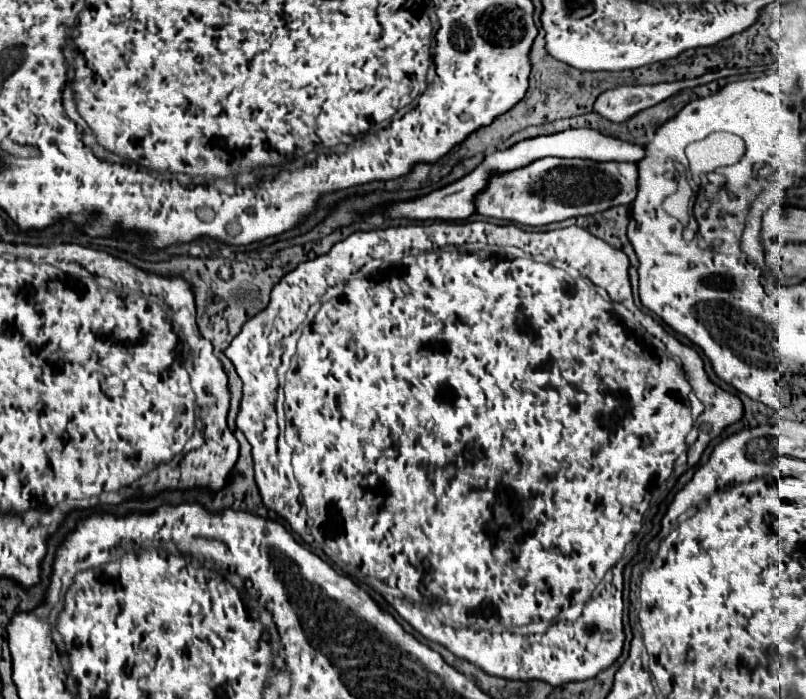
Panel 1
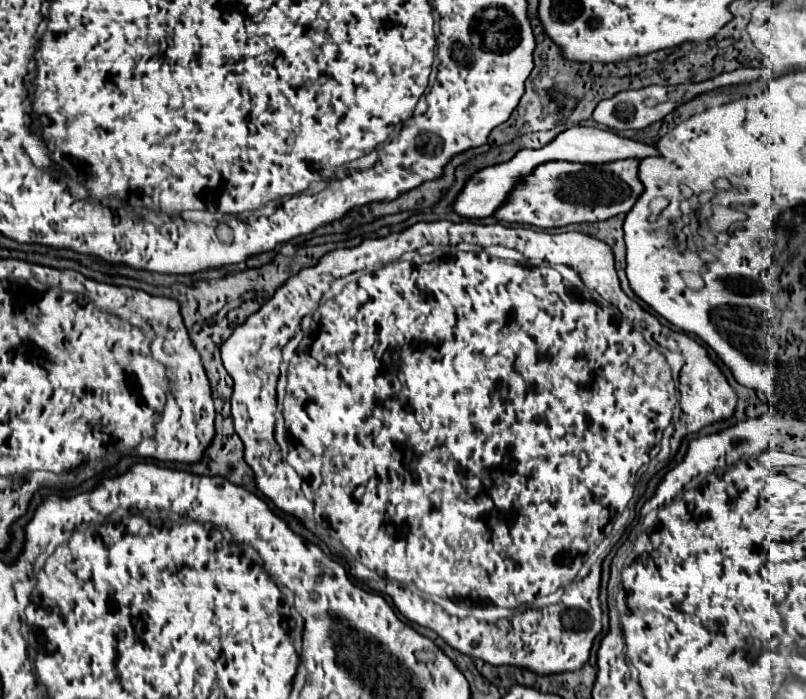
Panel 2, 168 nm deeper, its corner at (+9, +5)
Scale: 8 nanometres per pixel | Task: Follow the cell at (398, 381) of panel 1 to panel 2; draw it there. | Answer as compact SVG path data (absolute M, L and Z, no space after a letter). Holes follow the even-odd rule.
M465 220L465 221L463 221L463 223L453 223L453 222L451 222L451 221L434 221L434 222L424 222L424 221L421 221L421 222L417 222L417 223L415 223L415 224L414 224L414 225L411 225L411 227L407 227L407 229L405 229L405 231L399 231L399 233L389 233L389 235L387 235L387 237L379 237L379 239L363 239L363 241L361 241L361 243L359 243L359 245L357 245L357 247L345 247L345 249L337 249L337 251L331 251L331 253L327 253L327 255L325 255L325 257L321 257L321 259L319 259L319 263L317 263L317 265L315 265L315 267L305 267L305 269L301 269L301 271L299 271L299 273L297 273L297 275L293 275L293 277L289 277L289 279L287 279L287 281L285 281L285 283L283 283L283 285L281 285L281 287L279 287L279 289L277 289L277 291L275 291L275 295L273 295L273 297L271 297L271 299L269 299L269 301L267 301L267 303L265 303L265 305L263 305L263 307L261 307L261 309L259 309L259 311L257 311L257 313L253 313L253 315L249 315L249 319L247 319L247 321L245 321L245 323L241 323L241 327L235 327L235 331L233 331L233 335L231 335L231 337L229 337L229 339L227 339L227 341L225 341L225 343L221 343L221 359L223 359L223 365L225 365L225 369L227 369L227 373L229 373L229 375L231 375L231 377L233 377L233 381L235 381L235 387L233 387L233 395L231 395L231 413L233 413L233 423L235 423L235 433L237 433L237 435L239 435L239 437L240 437L240 439L241 439L241 441L243 441L243 443L245 443L245 461L247 461L247 465L249 465L249 467L251 467L251 469L253 469L253 473L255 473L255 485L257 485L257 489L259 489L259 491L261 491L261 493L263 493L263 495L265 495L265 497L269 497L269 499L271 499L271 501L273 501L273 503L275 503L275 505L277 505L277 499L279 499L279 501L281 501L281 503L279 503L279 505L277 505L277 509L279 509L279 507L287 507L287 509L281 509L281 511L283 511L283 513L287 513L287 515L293 515L293 516L295 516L295 517L297 517L297 519L299 519L299 521L301 521L301 523L303 523L303 525L305 525L305 527L307 527L307 529L311 529L311 531L313 531L313 533L315 533L315 535L317 535L317 537L321 537L321 539L323 539L323 541L325 541L325 545L327 545L327 547L331 547L331 551L333 551L333 553L337 553L337 555L341 555L341 557L345 557L345 561L347 561L347 565L349 565L349 569L351 569L351 575L353 575L353 577L357 577L357 579L359 579L359 581L365 581L365 583L367 583L367 585L369 585L369 587L371 587L371 589L375 589L375 591L379 591L379 593L383 593L383 595L389 595L389 597L391 597L391 599L393 599L393 603L395 603L395 607L397 607L397 609L399 609L399 613L401 613L401 615L405 615L405 617L407 617L407 619L409 619L409 621L411 621L411 623L417 623L417 625L421 625L421 627L427 627L427 629L431 629L431 631L435 631L435 633L437 633L437 635L439 635L439 637L441 637L441 639L445 639L445 641L447 641L447 643L449 643L449 645L451 645L451 647L453 647L453 649L457 649L457 651L461 651L461 653L465 653L465 655L469 655L469 657L475 657L475 659L483 659L483 661L485 661L485 663L491 663L491 665L515 665L515 667L523 667L523 669L529 669L529 671L533 671L533 673L537 673L537 675L553 675L553 673L565 673L565 671L577 671L577 669L581 669L581 667L583 667L583 665L585 665L585 663L587 663L587 661L589 661L589 655L591 655L591 647L593 647L593 641L595 641L595 637L597 637L597 635L599 635L599 633L601 633L601 631L603 631L603 625L601 625L601 613L603 613L603 611L601 611L601 603L599 603L599 583L601 583L601 571L602 571L602 567L601 567L601 562L597 562L597 563L595 563L595 564L594 564L594 565L593 565L593 566L592 566L592 568L591 568L591 570L590 570L590 573L589 573L589 574L588 574L588 575L587 575L587 576L586 576L586 577L585 577L585 579L582 579L582 580L574 580L574 581L573 581L573 579L575 579L575 577L577 577L577 575L575 575L575 569L573 569L573 567L571 567L571 563L573 563L573 559L577 559L577 555L579 555L579 559L581 559L581 561L587 561L587 557L589 557L589 555L591 555L591 553L593 553L593 551L595 551L595 549L597 549L597 545L599 545L599 543L601 543L601 541L603 541L603 533L605 533L605 527L607 527L607 525L609 525L609 523L613 523L613 521L615 521L615 519L616 519L616 518L617 518L617 517L618 517L618 516L619 516L619 515L620 515L620 514L621 514L621 513L624 513L624 512L623 512L623 511L625 511L625 509L627 509L627 505L629 505L629 501L631 501L631 499L633 499L633 491L635 491L635 483L633 483L633 481L637 481L637 475L639 475L639 473L641 473L641 469L647 469L647 465L649 465L649 463L651 463L651 459L655 459L655 457L656 457L656 459L657 459L657 462L664 462L664 463L666 463L666 462L668 462L668 461L669 461L669 460L670 460L670 457L671 457L671 455L672 455L672 456L674 456L674 455L675 455L675 453L677 453L677 449L679 449L679 443L681 443L681 441L683 441L683 437L687 437L687 435L691 435L691 433L697 433L697 431L701 431L701 429L703 429L703 427L705 427L705 425L711 425L711 423L715 423L715 421L721 421L721 419L729 419L729 417L731 417L731 415L733 415L733 411L735 411L735 405L737 405L737 395L735 395L735 391L733 391L733 389L731 389L731 385L729 385L729 383L727 383L727 379L725 379L725 375L723 375L723 373L721 373L721 371L719 371L719 367L717 367L717 365L715 365L715 363L713 363L713 361L711 361L711 359L709 359L709 355L707 355L707 351L705 351L705 349L703 349L703 347L701 347L701 345L699 345L699 343L697 343L697 341L693 341L693 339L691 339L691 337L687 337L687 335L681 335L681 333L667 333L667 331L671 331L671 329L667 329L667 327L659 327L659 329L653 329L653 331L659 331L659 333L657 333L657 337L659 337L659 341L657 341L657 343L659 343L659 345L663 345L663 347L661 347L661 348L660 348L660 347L658 347L658 346L657 346L657 345L654 345L654 346L655 346L655 347L653 347L653 345L651 345L651 343L647 343L647 339L645 339L645 337L643 337L643 333L641 333L641 331L637 331L637 329L635 329L635 327L633 327L633 325L631 325L631 323L629 323L629 321L627 321L627 319L625 319L625 317L623 317L623 315L621 315L621 313L623 313L623 315L625 315L625 317L627 317L627 319L629 319L629 321L633 321L633 323L637 323L637 325L641 325L641 327L643 327L643 329L647 329L647 331L651 331L651 319L649 319L649 313L645 313L645 311L643 311L643 309L641 309L641 307L639 307L639 305L637 305L637 303L635 303L635 301L631 301L631 299L629 299L629 297L627 297L627 295L625 295L625 293L623 293L623 289L621 289L621 285L619 285L619 277L617 277L617 271L615 271L615 265L613 265L613 251L611 251L611 247L609 247L609 245L607 245L607 243L601 243L601 241L599 241L599 239L593 239L593 237L589 237L589 235L585 235L585 233L579 233L579 231L567 231L567 233L557 233L557 235L551 235L551 233L545 233L545 231L535 231L535 229L527 229L527 227L505 227L505 225L504 225L504 224L501 224L501 223L499 223L499 222L497 222L497 223L493 223L493 225L481 225L481 223L471 223L471 221L469 221L469 220ZM362 271L365 271L365 272L367 272L367 273L365 273L365 275L359 275L359 277L357 277L357 279L355 279L355 281L351 281L351 283L347 283L347 285L345 285L345 287L343 287L343 291L341 291L341 293L339 293L339 295L335 295L335 297L333 297L333 299L327 299L327 301L325 301L325 303L323 303L323 307L321 307L321 313L319 313L319 315L317 315L317 319L315 319L315 325L313 325L313 327L311 327L311 329L307 329L307 331L305 331L305 334L304 334L304 332L303 332L303 331L302 331L302 330L300 330L300 331L299 331L299 325L301 325L301 319L303 319L303 317L305 317L305 307L307 307L307 313L309 313L309 311L315 311L315 309L317 309L317 303L319 303L319 299L321 299L321 295L323 295L323 293L325 293L325 291L327 291L327 289L329 289L329 285L331 285L331 281L333 281L333 279L337 279L337 277L343 277L343 275L349 275L349 273L357 273L357 272L362 272ZM283 347L297 347L297 351L295 351L295 355L293 355L293 359L291 359L291 361L289 361L289 367L287 367L287 379L286 379L286 376L285 376L285 375L286 375L286 367L285 367L285 369L283 369L283 368L281 368L281 372L280 372L280 376L279 376L279 365L281 365L281 349L283 349ZM673 407L675 407L675 409L674 409L674 410L676 410L676 411L677 411L677 410L678 410L678 411L679 411L679 412L680 412L680 413L678 413L678 415L680 415L680 414L681 414L681 413L682 413L682 411L681 411L681 409L683 409L683 415L681 415L681 425L679 425L679 427L677 427L677 429L675 429L675 433L673 433L673 432L674 432L674 426L673 426L673 425L672 425L672 424L671 424L671 425L669 425L669 423L671 423L671 417L673 417ZM477 569L479 569L479 571L483 571L483 573L485 573L485 577L487 577L487 581L485 581L485 585L483 585L483 587L481 587L481 589L477 589L477 591L473 591L473 587L477 587L477 583L479 583L479 577L475 577L475 571L477 571ZM561 587L565 587L565 595L563 595L563 599L561 599L561 603L557 603L557 605L551 605L551 607L543 607L543 609L525 609L525 608L523 608L523 605L529 605L529 603L533 603L533 601L535 601L535 599L537 599L537 597L545 597L545 595L547 595L547 593L555 593L555 591L557 591L557 589L561 589Z

